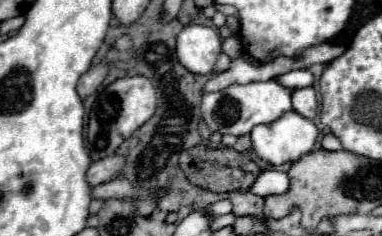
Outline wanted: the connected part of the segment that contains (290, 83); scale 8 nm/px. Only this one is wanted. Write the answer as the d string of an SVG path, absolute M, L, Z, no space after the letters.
M300 68L300 70L290 70L288 74L280 76L278 80L280 80L286 88L296 90L296 88L306 88L306 86L312 86L314 76L312 76L312 72L310 72L308 68Z

